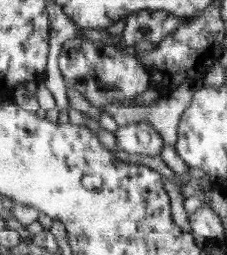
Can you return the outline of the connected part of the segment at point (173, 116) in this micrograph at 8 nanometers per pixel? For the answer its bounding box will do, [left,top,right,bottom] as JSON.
[105,79,204,145]

